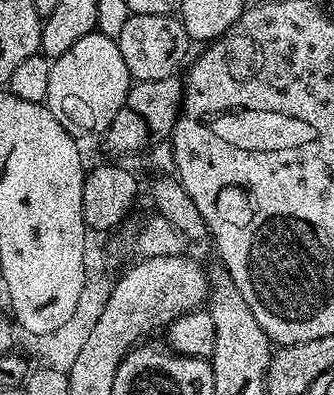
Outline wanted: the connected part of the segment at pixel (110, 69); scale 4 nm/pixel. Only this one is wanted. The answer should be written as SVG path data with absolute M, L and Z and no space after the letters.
M98 31L73 43L65 54L51 61L46 106L71 136L102 134L124 105L131 76L121 56L118 42Z

